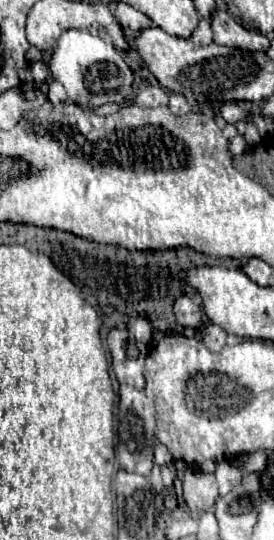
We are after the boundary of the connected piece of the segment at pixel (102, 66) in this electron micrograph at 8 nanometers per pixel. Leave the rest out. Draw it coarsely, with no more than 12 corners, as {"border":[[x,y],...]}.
{"border":[[88,31],[62,33],[52,77],[80,107],[126,103],[124,55]]}

